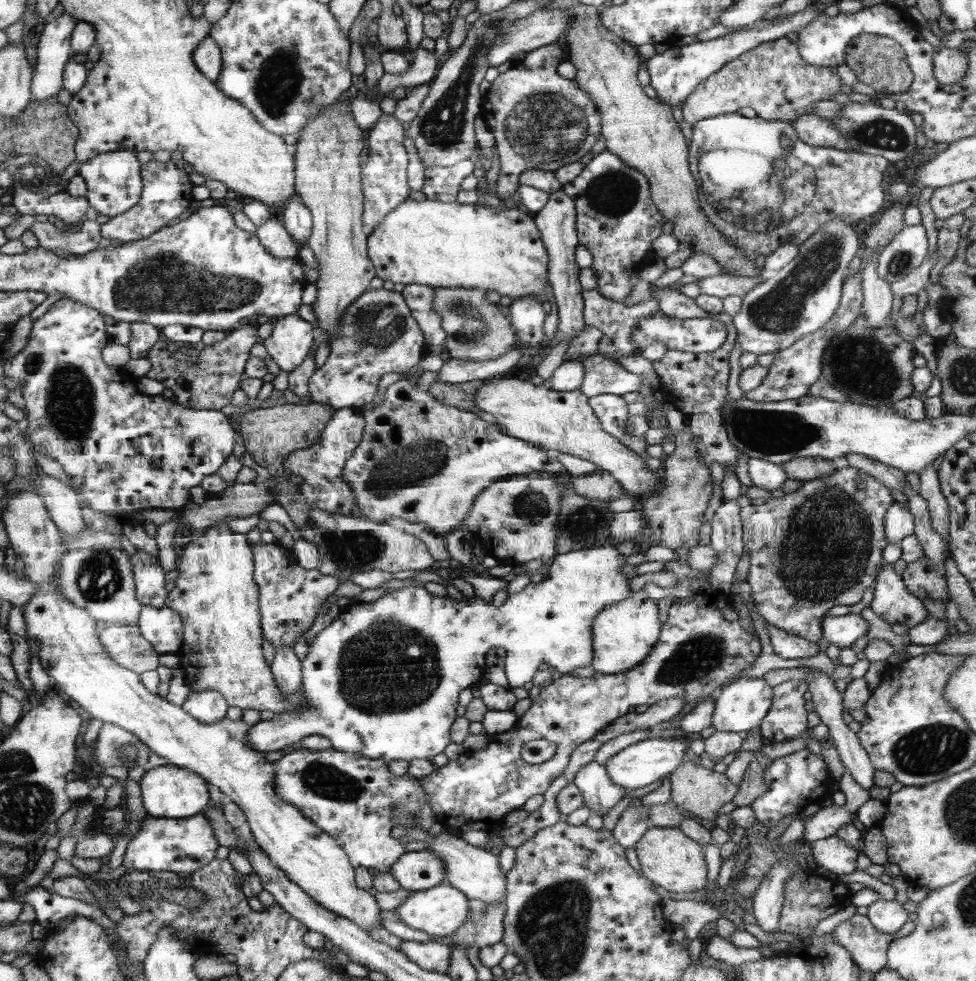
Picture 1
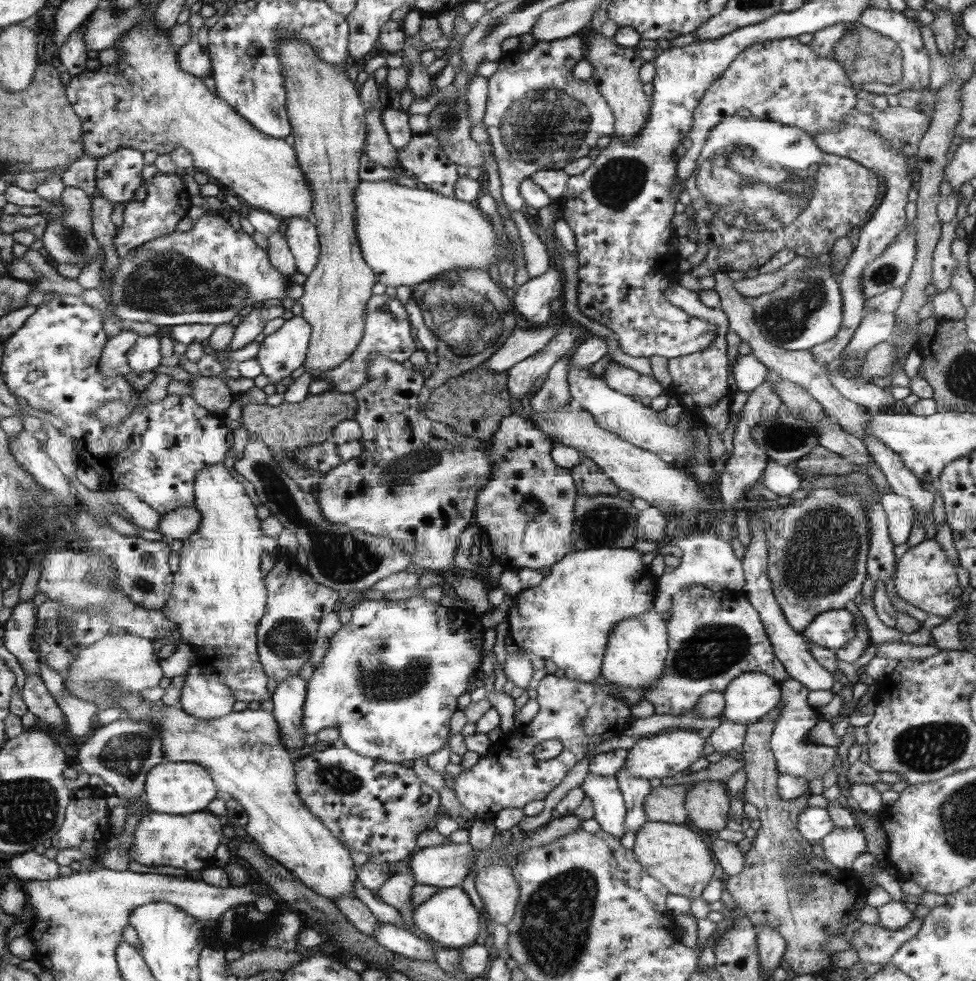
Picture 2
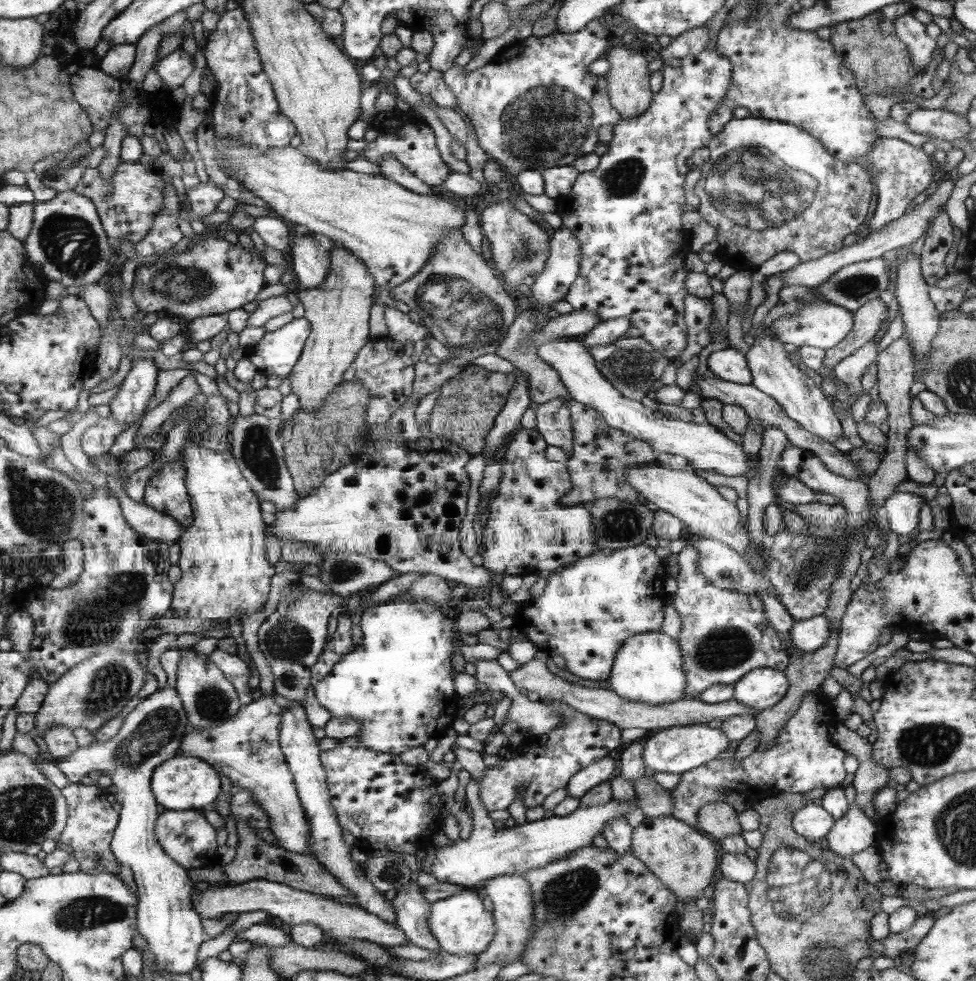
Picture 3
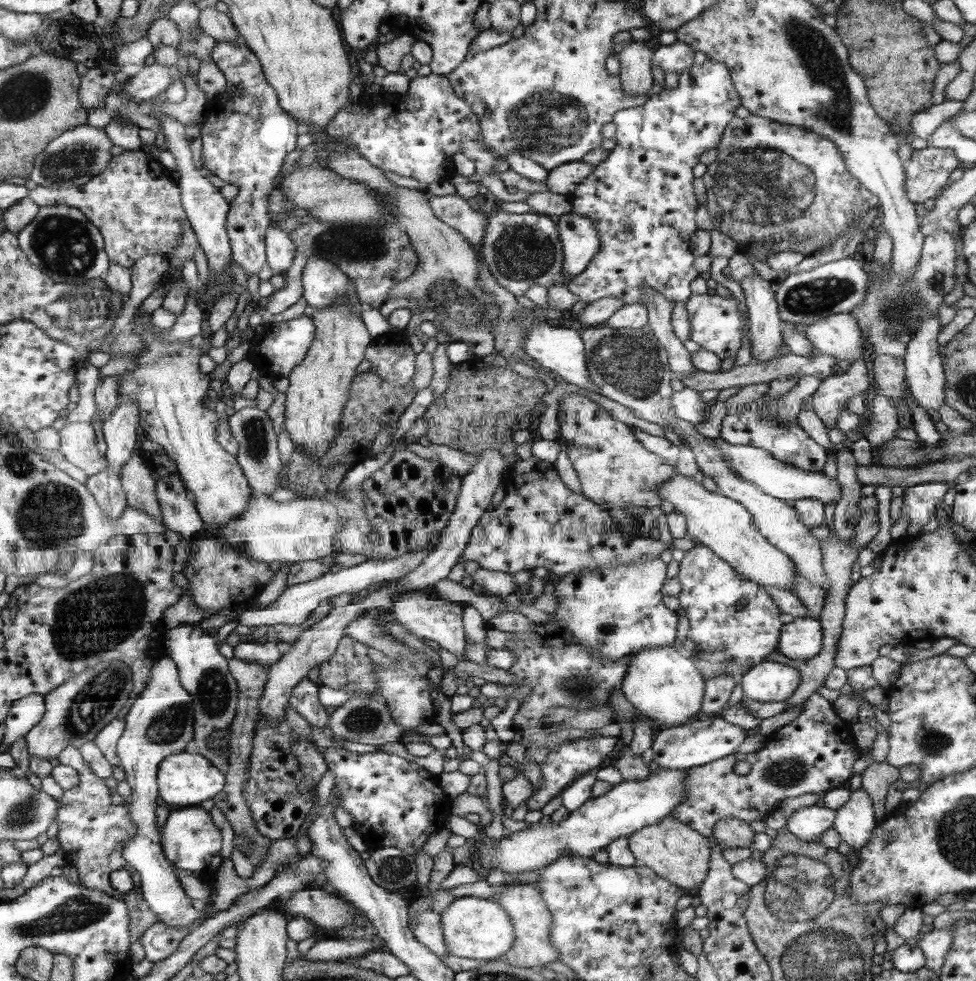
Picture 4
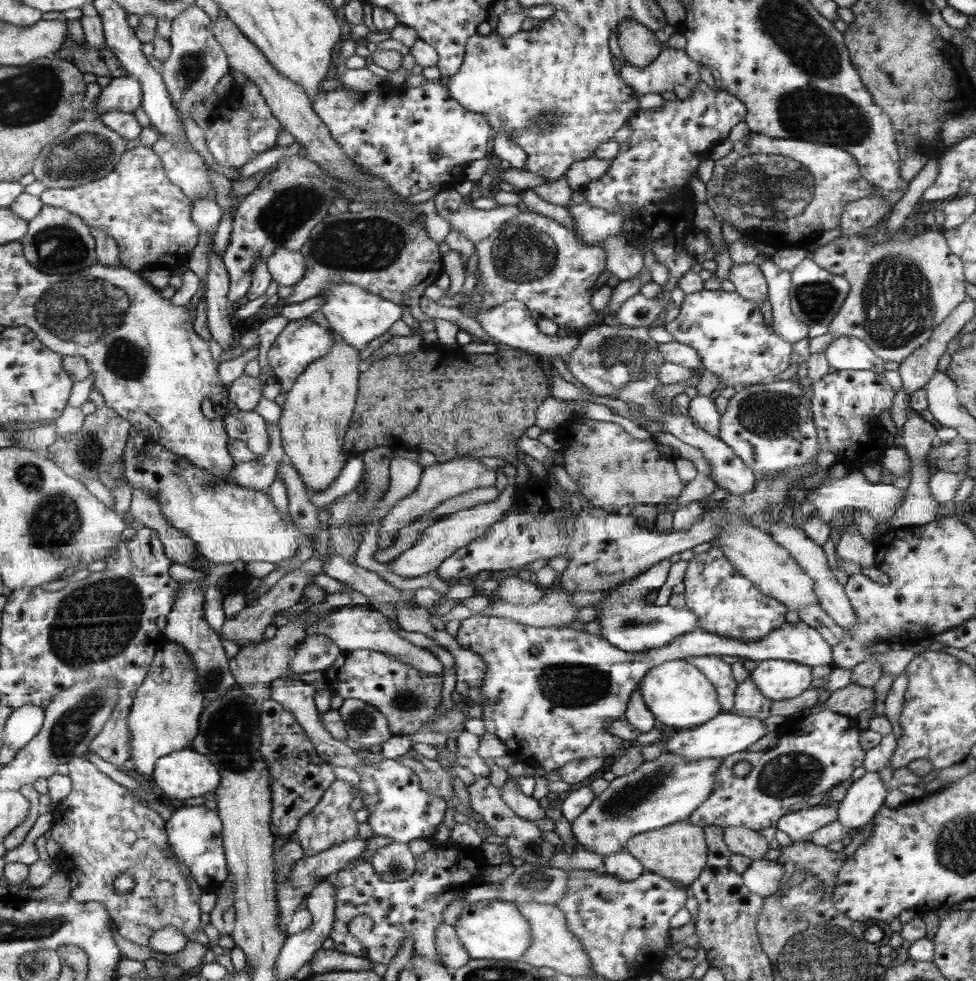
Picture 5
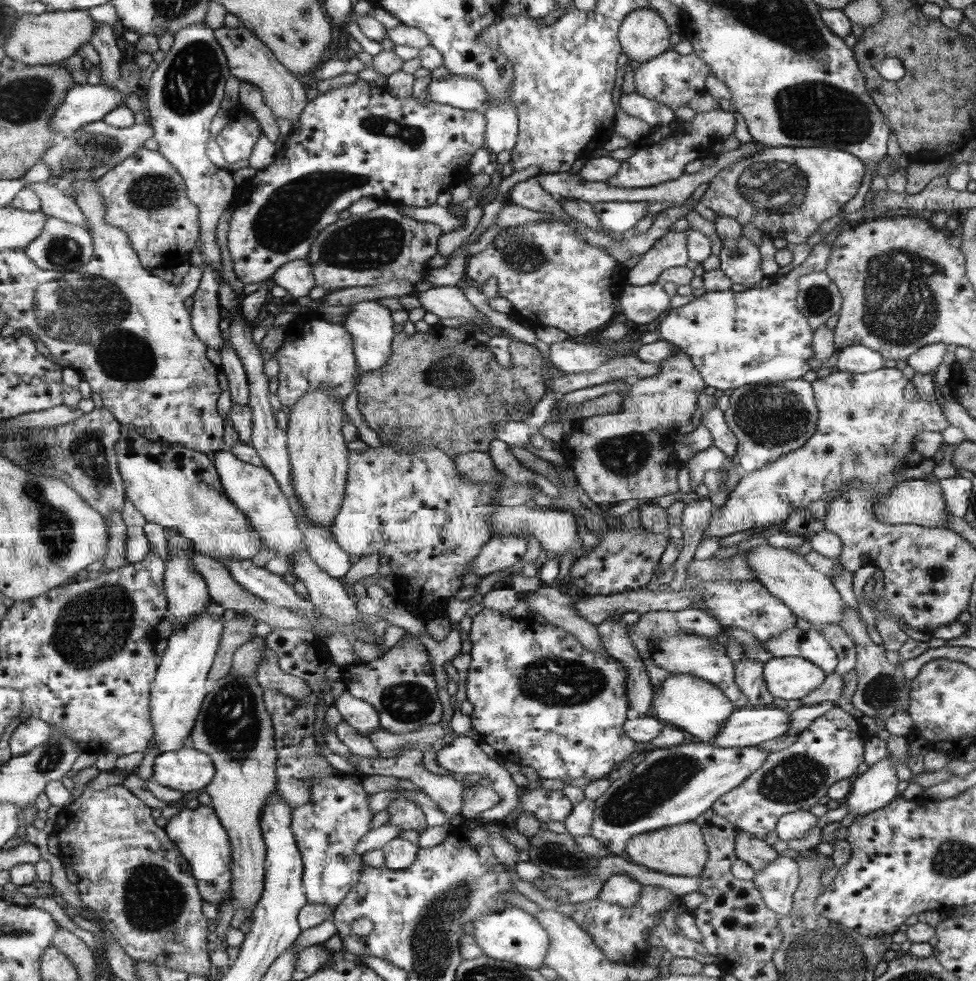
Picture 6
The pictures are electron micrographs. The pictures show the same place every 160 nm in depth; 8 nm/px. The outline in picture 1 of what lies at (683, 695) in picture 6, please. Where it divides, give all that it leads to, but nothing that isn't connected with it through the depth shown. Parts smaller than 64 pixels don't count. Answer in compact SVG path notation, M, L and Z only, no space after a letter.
M644 590L631 592L629 598L607 606L595 616L594 659L592 668L602 674L619 674L645 662L661 636L657 602Z

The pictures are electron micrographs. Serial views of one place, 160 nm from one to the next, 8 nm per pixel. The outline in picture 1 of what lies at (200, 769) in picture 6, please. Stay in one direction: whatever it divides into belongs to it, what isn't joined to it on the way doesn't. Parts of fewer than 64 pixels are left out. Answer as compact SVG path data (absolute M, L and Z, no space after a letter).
M168 763L149 768L139 782L144 809L154 818L184 819L197 816L212 804L206 780L197 772Z

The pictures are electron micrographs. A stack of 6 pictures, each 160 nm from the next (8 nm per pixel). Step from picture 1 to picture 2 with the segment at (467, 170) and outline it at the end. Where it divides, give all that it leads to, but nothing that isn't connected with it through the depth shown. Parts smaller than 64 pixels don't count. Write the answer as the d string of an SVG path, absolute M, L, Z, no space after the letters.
M415 134L410 144L397 151L399 166L415 177L422 188L454 197L458 165L451 161L433 134Z

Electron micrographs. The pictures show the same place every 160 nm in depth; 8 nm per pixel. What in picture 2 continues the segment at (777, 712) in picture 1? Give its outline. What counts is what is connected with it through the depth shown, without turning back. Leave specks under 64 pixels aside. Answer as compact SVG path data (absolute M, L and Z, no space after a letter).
M788 677L780 681L781 702L783 708L779 710L781 714L775 722L773 733L770 739L770 750L776 759L778 773L792 775L806 779L809 783L814 777L824 777L826 772L835 768L837 761L837 747L822 745L818 746L809 739L810 731L813 730L819 721L817 709L808 703L808 693L811 691L798 680Z

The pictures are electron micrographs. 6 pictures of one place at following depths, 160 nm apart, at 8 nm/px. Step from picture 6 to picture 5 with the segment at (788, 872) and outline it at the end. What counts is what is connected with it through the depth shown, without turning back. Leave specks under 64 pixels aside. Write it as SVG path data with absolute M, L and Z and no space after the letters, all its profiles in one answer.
M754 860L742 874L744 884L760 896L779 894L783 890L786 870L774 860Z

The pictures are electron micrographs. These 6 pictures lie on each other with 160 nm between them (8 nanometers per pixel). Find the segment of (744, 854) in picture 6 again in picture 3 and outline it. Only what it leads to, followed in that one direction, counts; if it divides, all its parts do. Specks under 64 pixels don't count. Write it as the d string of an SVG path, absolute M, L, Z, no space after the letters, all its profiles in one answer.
M722 800L704 805L698 813L698 823L694 828L710 833L710 836L714 836L718 841L743 832L738 822L737 811Z

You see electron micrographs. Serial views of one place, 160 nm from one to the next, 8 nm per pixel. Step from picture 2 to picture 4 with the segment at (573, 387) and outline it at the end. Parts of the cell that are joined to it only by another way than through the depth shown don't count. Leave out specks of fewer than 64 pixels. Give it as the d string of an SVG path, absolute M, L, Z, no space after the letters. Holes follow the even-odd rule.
M534 322L532 328L526 332L526 340L522 344L522 349L530 359L538 362L548 371L558 374L565 382L576 385L578 388L599 393L596 385L590 381L584 342L578 330L574 330L574 328L554 328L547 322ZM718 438L710 439L712 440L725 456L725 459L729 462L729 465L733 468L732 472L736 473L738 476L742 477L745 481L751 482L753 485L758 486L760 490L767 494L768 496L780 499L786 503L792 503L794 500L802 500L803 498L813 498L814 500L820 500L825 505L828 502L837 502L841 499L842 489L837 478L829 478L824 472L822 473L811 473L805 470L800 470L799 468L793 467L790 464L786 464L780 460L776 460L767 451L756 449L750 446L734 446L727 444L726 442Z

